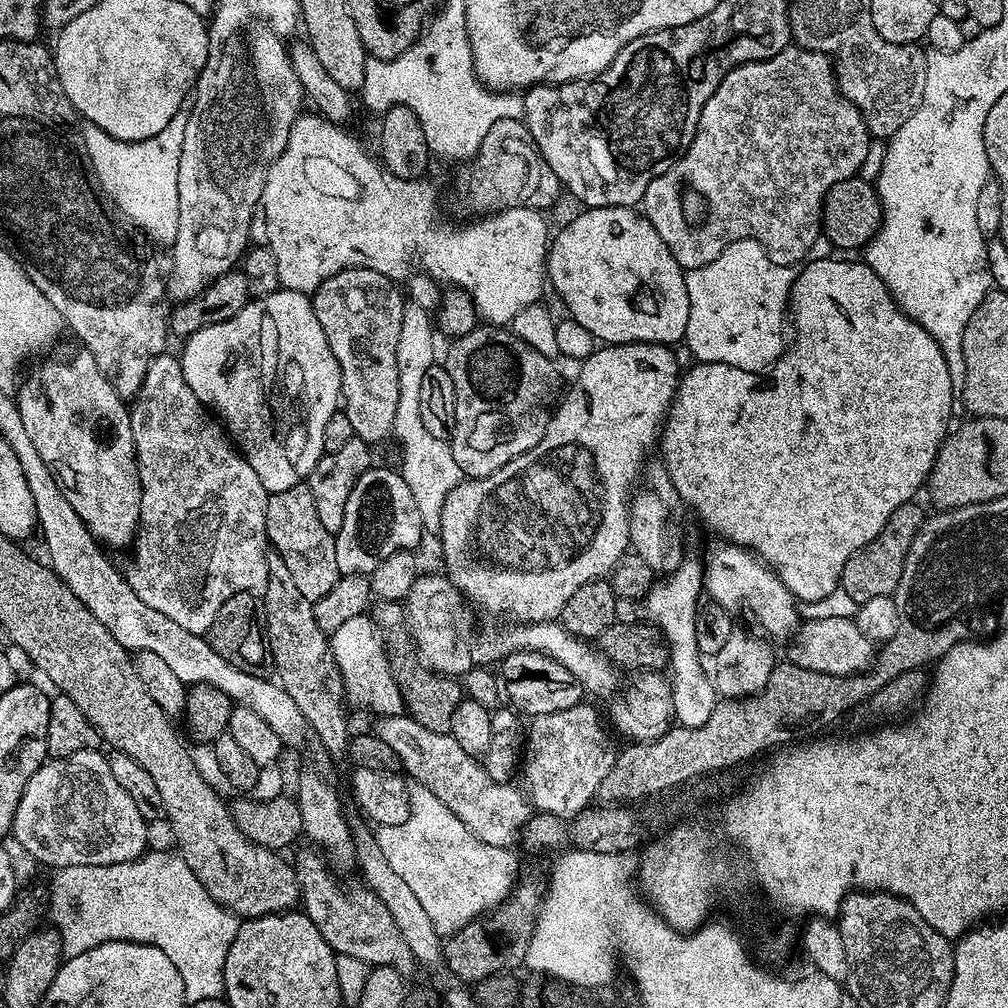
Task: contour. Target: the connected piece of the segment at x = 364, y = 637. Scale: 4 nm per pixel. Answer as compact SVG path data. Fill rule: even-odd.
M371 615L349 618L345 624L338 626L338 630L330 634L330 647L342 674L344 695L351 707L353 704L356 708L373 708L377 717L405 715L402 690L398 690L398 682L394 682L384 639Z

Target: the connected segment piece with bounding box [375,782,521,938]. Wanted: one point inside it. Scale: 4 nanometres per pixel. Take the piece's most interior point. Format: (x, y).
(457, 877)

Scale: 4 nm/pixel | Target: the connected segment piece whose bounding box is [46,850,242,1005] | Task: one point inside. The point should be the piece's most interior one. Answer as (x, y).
(161, 903)

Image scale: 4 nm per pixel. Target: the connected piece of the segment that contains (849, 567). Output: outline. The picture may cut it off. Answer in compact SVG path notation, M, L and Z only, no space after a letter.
M916 502L898 506L898 510L890 514L886 526L882 526L880 533L866 547L852 553L840 575L839 587L850 594L856 605L864 604L870 598L882 598L895 593L898 578L902 578L902 566L906 566L906 554L910 550L910 542L914 542L914 534L918 534L920 525L925 519L926 512L923 512Z

